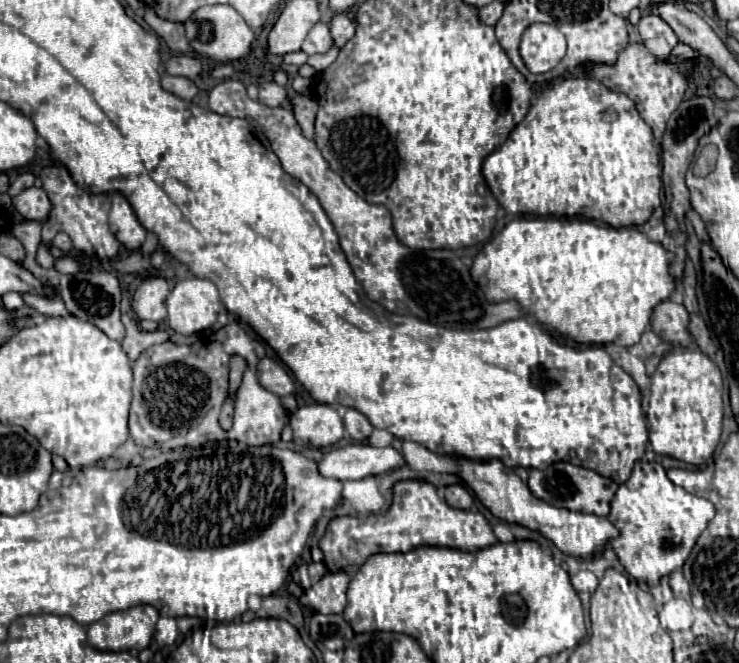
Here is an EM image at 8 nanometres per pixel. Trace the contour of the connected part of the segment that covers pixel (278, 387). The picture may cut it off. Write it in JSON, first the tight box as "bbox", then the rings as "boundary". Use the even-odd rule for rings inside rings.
{"bbox":[258,358,294,398],"boundary":[[[270,358],[260,360],[260,364],[258,364],[258,382],[266,390],[274,392],[280,398],[288,396],[288,394],[294,394],[294,382],[292,382],[292,378],[286,374],[286,370],[280,364],[276,364]]]}

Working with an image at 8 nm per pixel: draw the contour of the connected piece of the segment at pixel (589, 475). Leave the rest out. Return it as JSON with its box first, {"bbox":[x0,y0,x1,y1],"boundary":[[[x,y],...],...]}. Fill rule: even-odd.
{"bbox":[528,462,618,516],"boundary":[[[556,462],[548,466],[546,470],[528,470],[528,486],[538,496],[540,500],[558,506],[558,508],[568,508],[584,514],[596,514],[596,516],[608,516],[610,512],[610,502],[618,490],[618,484],[612,478],[604,478],[594,470],[586,470],[568,462]]]}

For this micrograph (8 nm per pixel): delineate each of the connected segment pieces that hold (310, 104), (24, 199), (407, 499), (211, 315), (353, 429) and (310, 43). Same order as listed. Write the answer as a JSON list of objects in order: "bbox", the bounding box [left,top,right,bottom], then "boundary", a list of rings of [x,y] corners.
[{"bbox":[290,94,318,140],"boundary":[[[296,94],[294,98],[290,98],[290,104],[292,104],[292,112],[296,116],[296,122],[302,128],[302,134],[308,140],[314,140],[314,118],[318,112],[316,100],[306,94]]]},{"bbox":[12,188,50,222],"boundary":[[[26,188],[18,196],[12,198],[14,210],[26,218],[26,220],[36,220],[44,222],[46,216],[50,214],[50,200],[42,188]]]},{"bbox":[318,480,496,570],"boundary":[[[400,480],[392,486],[392,506],[384,514],[336,516],[330,520],[318,546],[324,552],[324,564],[342,570],[362,566],[368,556],[376,554],[376,546],[382,552],[410,552],[424,544],[474,552],[492,546],[494,542],[496,536],[480,512],[450,508],[438,498],[436,488],[426,480]]]},{"bbox":[166,278,222,336],"boundary":[[[202,278],[180,280],[170,292],[166,306],[170,328],[184,336],[208,330],[222,310],[216,286]]]},{"bbox":[344,408,374,440],"boundary":[[[348,408],[346,410],[344,426],[346,426],[348,434],[354,440],[366,440],[372,434],[372,430],[374,430],[374,426],[368,422],[368,418],[364,414],[360,414],[358,410],[354,410],[354,408]]]},{"bbox":[302,22,332,54],"boundary":[[[322,22],[314,24],[314,28],[308,32],[304,44],[302,44],[302,50],[306,54],[324,54],[332,48],[332,36],[330,36],[330,28]]]}]

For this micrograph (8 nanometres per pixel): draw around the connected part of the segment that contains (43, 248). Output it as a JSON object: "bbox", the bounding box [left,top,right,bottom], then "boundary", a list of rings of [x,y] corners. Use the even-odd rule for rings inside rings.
{"bbox":[36,242,56,268],"boundary":[[[40,242],[38,252],[36,252],[36,262],[38,262],[42,268],[52,268],[52,266],[54,266],[56,258],[50,254],[50,244]]]}

